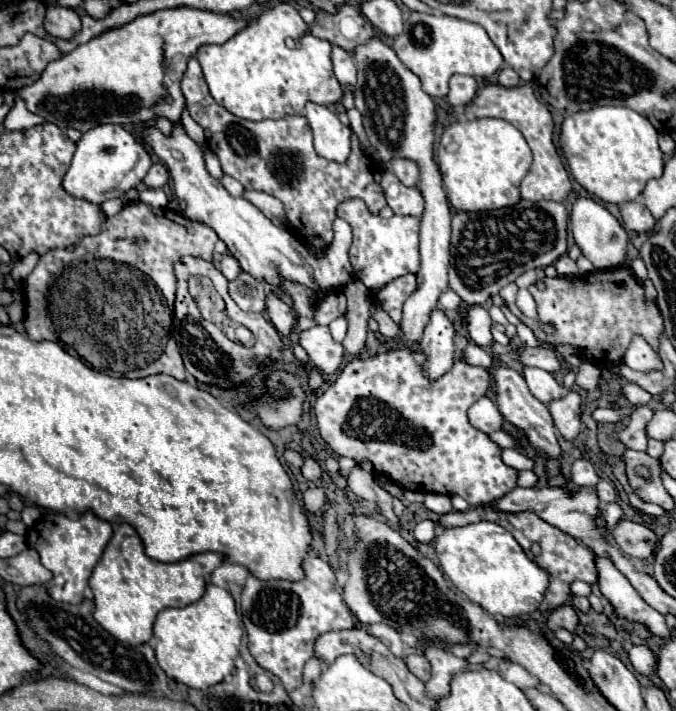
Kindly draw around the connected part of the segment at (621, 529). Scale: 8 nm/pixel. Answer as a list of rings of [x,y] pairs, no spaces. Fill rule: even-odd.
[[[620,520],[612,532],[612,538],[616,540],[616,544],[626,556],[640,558],[640,560],[652,556],[658,542],[656,534],[648,526],[632,520]]]

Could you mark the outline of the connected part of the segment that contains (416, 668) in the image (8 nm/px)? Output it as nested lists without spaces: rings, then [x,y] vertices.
[[[410,654],[410,656],[406,658],[406,666],[408,666],[408,670],[410,670],[414,676],[418,676],[422,682],[426,682],[426,680],[430,678],[430,662],[426,660],[426,656],[422,656],[422,654]]]

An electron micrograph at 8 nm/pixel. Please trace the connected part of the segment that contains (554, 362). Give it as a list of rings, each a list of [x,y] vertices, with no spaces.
[[[524,348],[518,356],[518,360],[524,366],[536,366],[536,368],[544,368],[546,372],[556,372],[560,370],[562,362],[554,356],[552,350],[548,348]]]

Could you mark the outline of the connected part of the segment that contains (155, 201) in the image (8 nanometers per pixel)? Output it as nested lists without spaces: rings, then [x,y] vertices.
[[[146,188],[144,192],[140,192],[140,200],[152,208],[166,208],[168,206],[168,198],[162,190],[152,190],[152,188]]]

